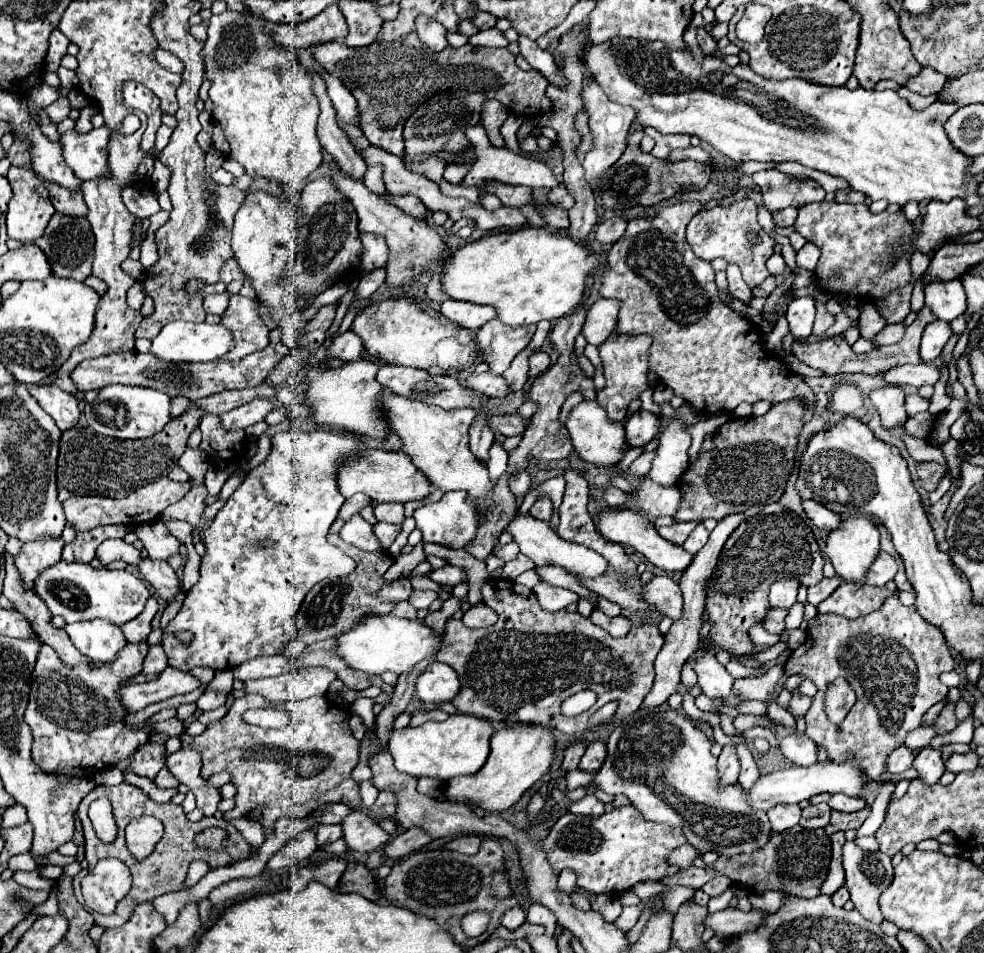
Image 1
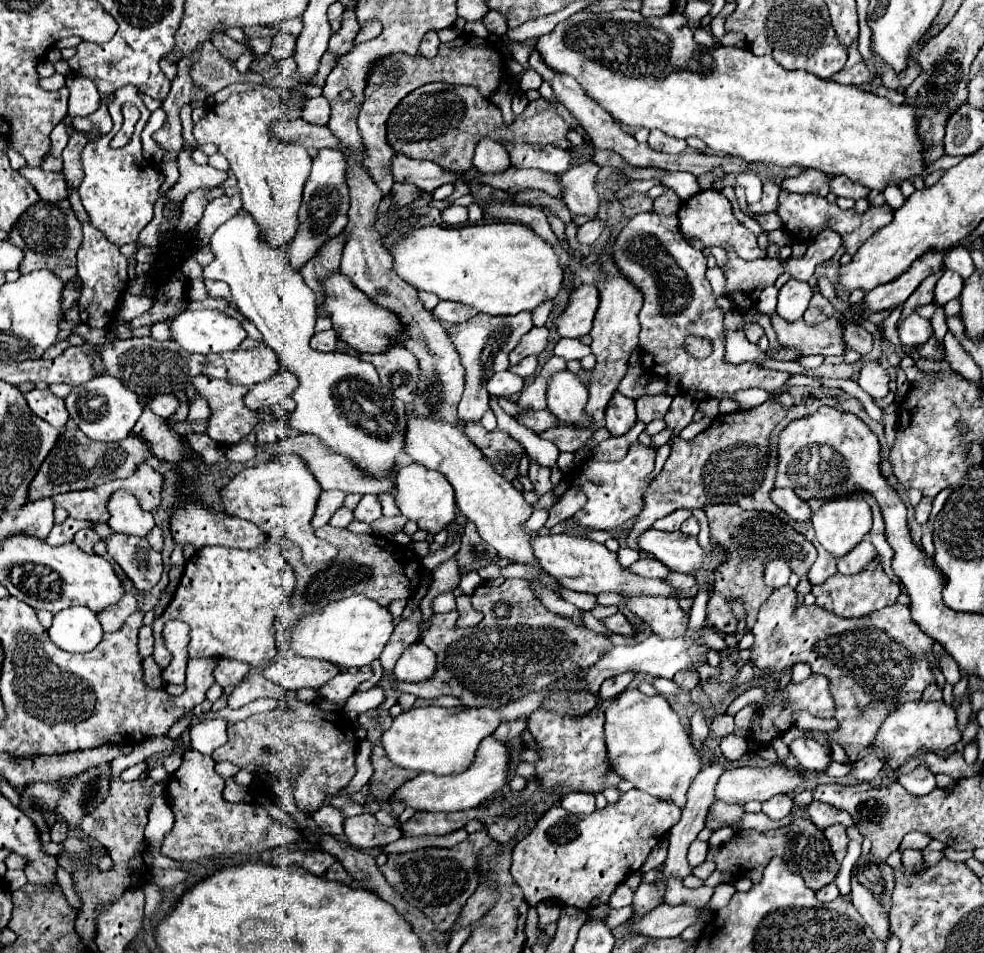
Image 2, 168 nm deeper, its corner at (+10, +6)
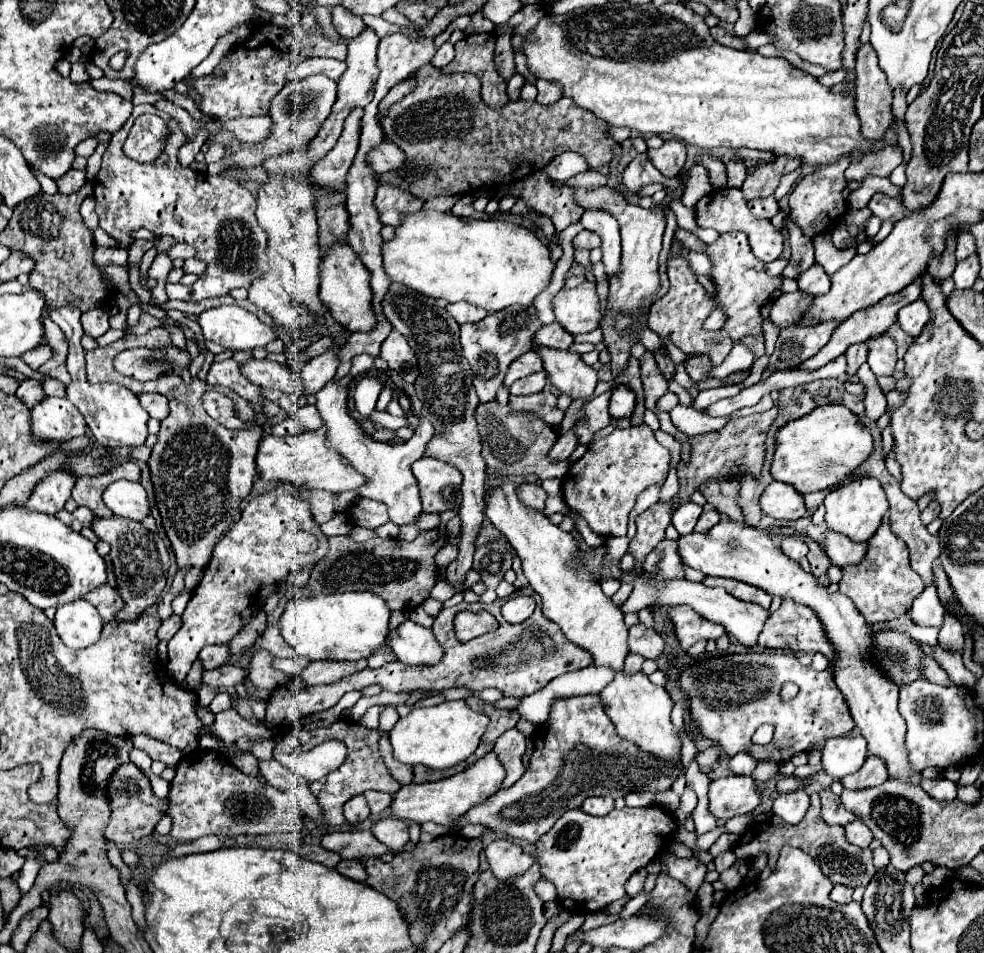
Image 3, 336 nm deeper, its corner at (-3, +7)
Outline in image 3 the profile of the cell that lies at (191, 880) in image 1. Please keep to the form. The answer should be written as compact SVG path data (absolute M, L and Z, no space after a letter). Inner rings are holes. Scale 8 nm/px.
M198 748L180 760L176 776L170 782L168 802L168 812L174 820L170 838L174 842L192 842L210 834L274 834L298 832L302 828L298 810L282 792L272 788L262 778L242 774L224 754L214 750Z

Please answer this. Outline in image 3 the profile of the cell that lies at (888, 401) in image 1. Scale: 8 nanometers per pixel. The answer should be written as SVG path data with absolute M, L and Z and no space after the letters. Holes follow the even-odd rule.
M888 334L870 338L868 364L876 376L894 376L896 372L896 344Z

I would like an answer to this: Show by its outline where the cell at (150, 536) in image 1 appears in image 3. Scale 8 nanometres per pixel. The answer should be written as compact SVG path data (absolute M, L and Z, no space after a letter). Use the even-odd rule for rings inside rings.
M118 480L112 482L104 490L104 502L106 506L122 518L130 518L136 522L142 522L146 516L150 516L150 502L148 494L142 488L140 482L128 482L128 480Z

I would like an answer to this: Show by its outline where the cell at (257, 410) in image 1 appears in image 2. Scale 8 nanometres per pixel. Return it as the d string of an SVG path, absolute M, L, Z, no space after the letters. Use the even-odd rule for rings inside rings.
M283 367L277 375L271 377L271 381L263 381L261 385L255 385L245 395L245 403L251 409L261 409L261 407L269 407L269 405L281 403L285 397L293 395L297 385L299 385L297 377L289 369Z

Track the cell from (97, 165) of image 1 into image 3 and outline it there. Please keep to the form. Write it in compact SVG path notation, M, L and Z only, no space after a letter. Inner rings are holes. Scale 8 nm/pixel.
M154 104L134 106L136 116L144 112L154 112L170 124L170 138L166 140L166 148L162 156L152 164L138 164L130 160L122 152L122 142L128 136L128 130L134 122L134 116L126 120L126 124L112 134L110 146L104 152L102 168L98 172L98 184L94 184L96 196L96 214L100 218L100 226L118 242L120 248L130 248L130 234L138 228L148 228L156 236L174 236L178 242L188 242L196 248L196 258L208 264L202 278L192 284L188 300L204 300L212 296L224 296L232 288L248 288L250 282L268 270L266 256L266 232L258 226L254 216L256 198L248 188L240 182L210 176L182 168L176 160L178 148L184 144L184 134L178 128L176 120L166 112L154 108Z

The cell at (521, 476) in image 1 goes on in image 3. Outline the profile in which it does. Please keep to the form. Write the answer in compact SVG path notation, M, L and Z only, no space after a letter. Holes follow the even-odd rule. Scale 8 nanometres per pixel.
M496 400L478 404L476 408L476 420L480 428L482 438L482 458L486 460L486 466L490 472L500 472L506 476L528 476L536 474L540 480L554 478L556 466L548 460L548 450L556 442L556 432L544 424L540 418L530 414L512 414L508 406L498 406Z

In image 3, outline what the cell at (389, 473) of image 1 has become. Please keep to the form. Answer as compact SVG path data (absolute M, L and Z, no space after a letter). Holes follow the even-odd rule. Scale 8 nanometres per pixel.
M320 428L286 438L278 438L272 434L264 436L258 446L256 466L258 474L264 480L274 480L274 482L288 480L310 490L320 488L328 492L346 492L346 490L358 490L362 484L366 484L366 478L360 472L356 472L344 456L326 448L324 440L320 438Z

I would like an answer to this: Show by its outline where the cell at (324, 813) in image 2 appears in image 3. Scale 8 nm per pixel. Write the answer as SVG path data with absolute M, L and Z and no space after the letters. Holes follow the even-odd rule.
M354 796L352 800L348 800L348 802L344 804L342 810L344 810L344 818L346 818L348 824L360 824L360 822L364 822L364 820L368 818L368 814L370 814L370 808L366 806L364 796Z

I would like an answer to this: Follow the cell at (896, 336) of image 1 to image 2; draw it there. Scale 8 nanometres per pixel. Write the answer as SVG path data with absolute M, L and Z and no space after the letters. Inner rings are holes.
M847 323L845 325L845 335L843 335L843 341L845 341L845 347L847 349L853 349L861 355L867 355L871 349L873 349L873 337L869 331L865 331L861 325L853 325L853 323Z

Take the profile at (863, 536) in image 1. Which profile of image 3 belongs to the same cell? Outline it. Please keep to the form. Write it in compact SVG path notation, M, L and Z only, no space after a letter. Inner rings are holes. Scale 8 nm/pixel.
M858 478L834 492L830 492L824 500L826 506L826 524L832 532L844 534L854 542L868 542L870 536L874 536L874 532L880 528L882 518L888 512L888 500L886 494L882 490L882 486L878 484L878 480L874 478Z

